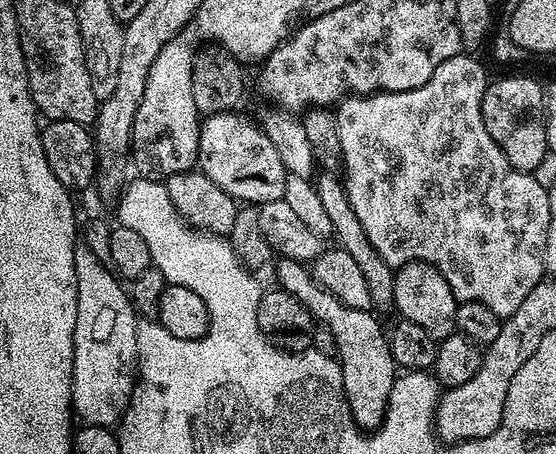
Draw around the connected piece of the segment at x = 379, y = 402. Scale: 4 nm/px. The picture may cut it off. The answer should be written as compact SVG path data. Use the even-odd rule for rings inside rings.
M286 258L274 265L278 287L284 292L293 294L313 319L327 327L337 342L339 351L337 359L343 375L343 389L351 417L355 423L364 430L374 430L383 423L383 415L387 413L389 394L395 389L397 365L388 344L388 333L379 325L378 320L370 316L372 313L366 308L345 306L329 290L325 290L315 277L311 275L308 267L297 260Z

